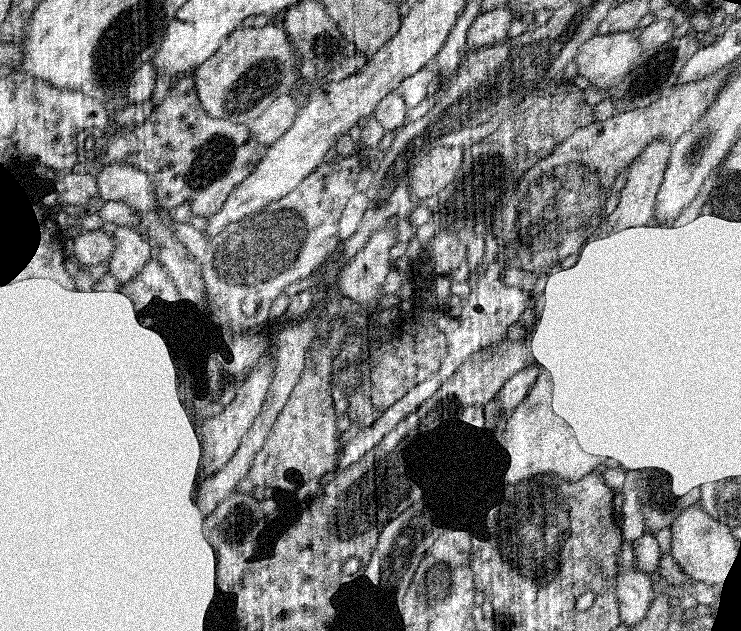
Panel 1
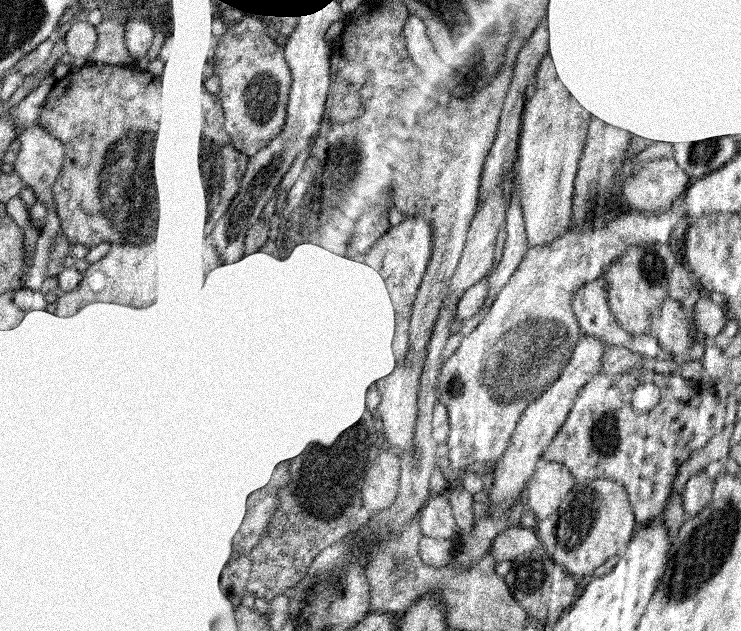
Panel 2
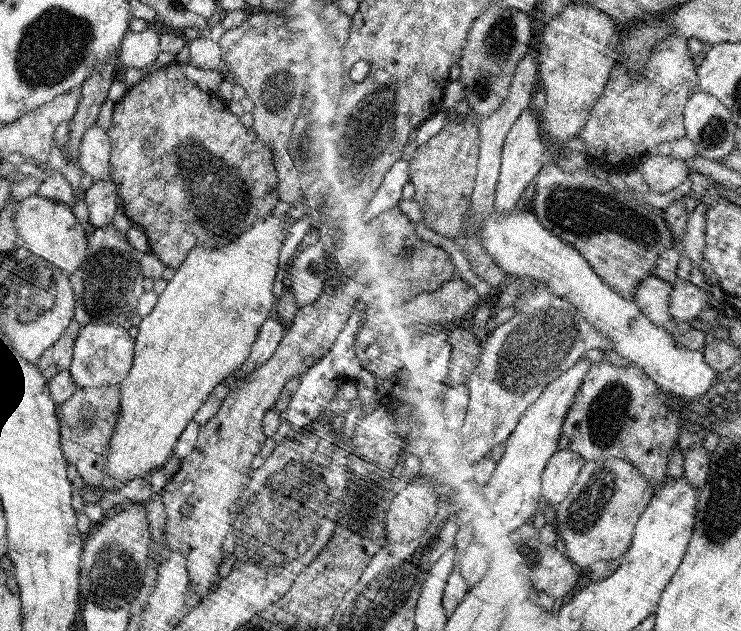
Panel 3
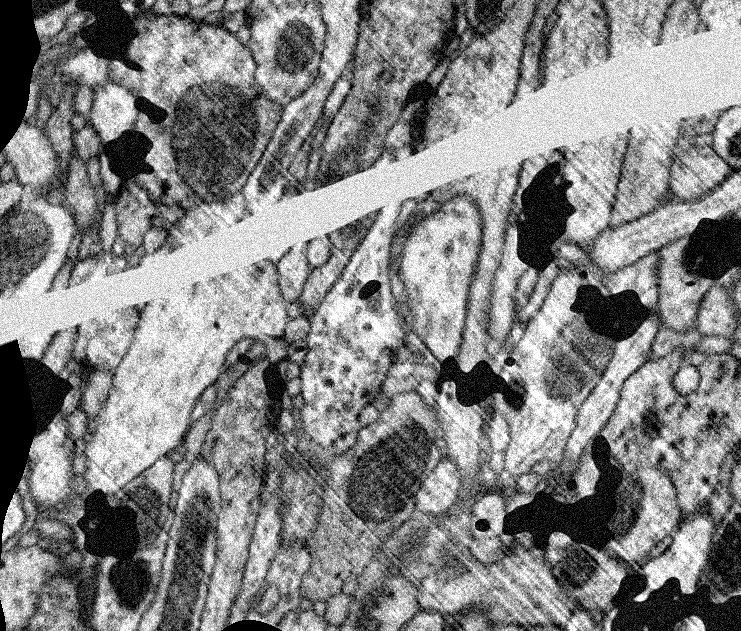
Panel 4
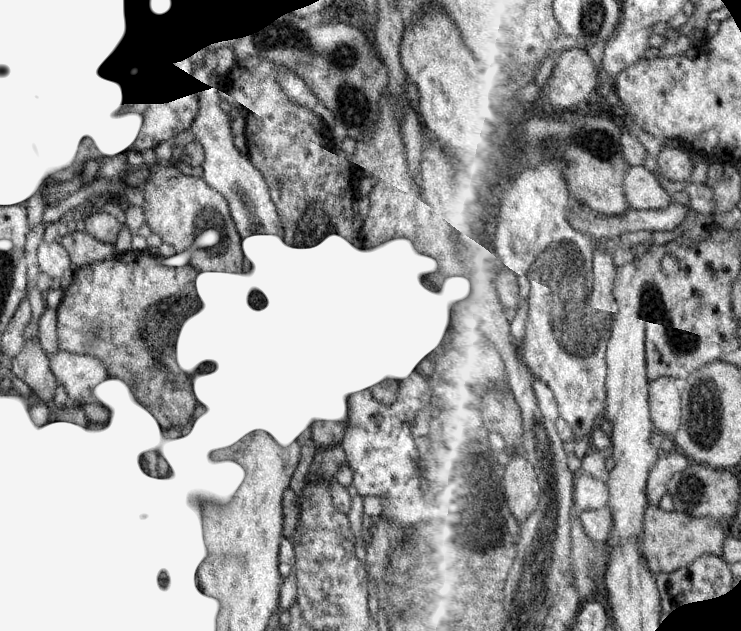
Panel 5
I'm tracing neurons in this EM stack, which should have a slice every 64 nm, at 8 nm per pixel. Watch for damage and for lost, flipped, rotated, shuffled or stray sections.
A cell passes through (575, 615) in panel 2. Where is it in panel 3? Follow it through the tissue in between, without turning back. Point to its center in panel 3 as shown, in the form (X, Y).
(611, 607)

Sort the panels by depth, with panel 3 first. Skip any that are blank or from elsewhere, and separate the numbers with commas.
3, 1, 5, 2, 4

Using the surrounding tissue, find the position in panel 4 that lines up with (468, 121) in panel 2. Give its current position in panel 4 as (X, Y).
(489, 67)

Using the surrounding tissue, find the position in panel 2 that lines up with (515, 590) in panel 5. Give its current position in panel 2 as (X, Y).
(325, 562)

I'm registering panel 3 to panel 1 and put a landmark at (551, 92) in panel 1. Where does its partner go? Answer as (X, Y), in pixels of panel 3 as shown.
(323, 622)

